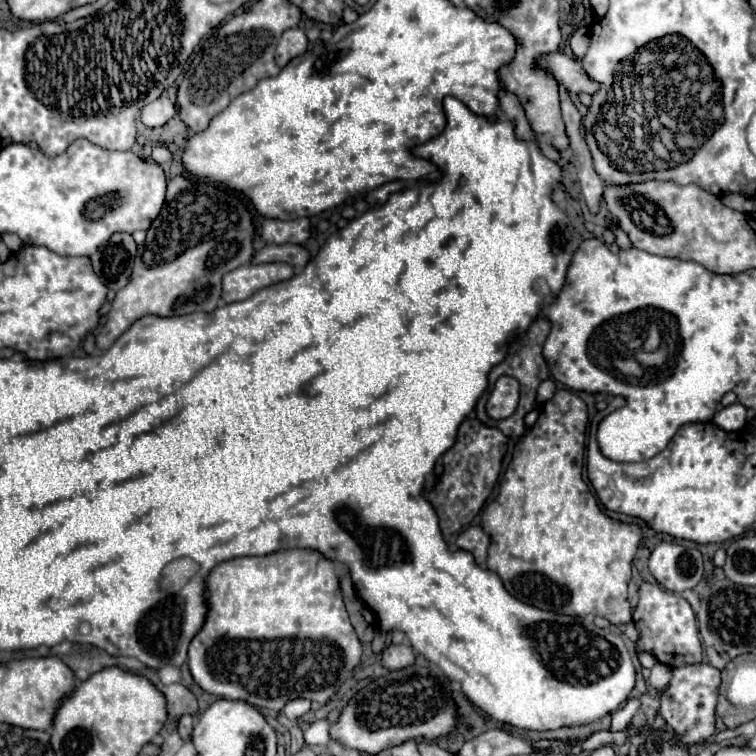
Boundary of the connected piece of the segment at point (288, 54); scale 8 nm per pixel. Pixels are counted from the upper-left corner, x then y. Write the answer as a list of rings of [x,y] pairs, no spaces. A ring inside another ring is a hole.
[[[296,27],[296,29],[284,31],[284,35],[280,37],[280,43],[278,43],[278,49],[276,49],[278,67],[284,67],[284,65],[288,65],[288,61],[292,61],[292,57],[306,53],[306,47],[308,47],[308,39],[302,29]]]

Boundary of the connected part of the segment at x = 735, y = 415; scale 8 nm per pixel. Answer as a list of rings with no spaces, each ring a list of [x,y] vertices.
[[[732,403],[714,415],[714,423],[724,431],[738,431],[746,425],[746,407],[742,403]]]

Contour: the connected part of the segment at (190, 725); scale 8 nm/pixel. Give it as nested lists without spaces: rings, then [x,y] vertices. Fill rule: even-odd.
[[[182,715],[180,717],[180,723],[178,723],[178,733],[184,741],[190,741],[192,737],[192,729],[194,729],[194,719],[192,715]]]

